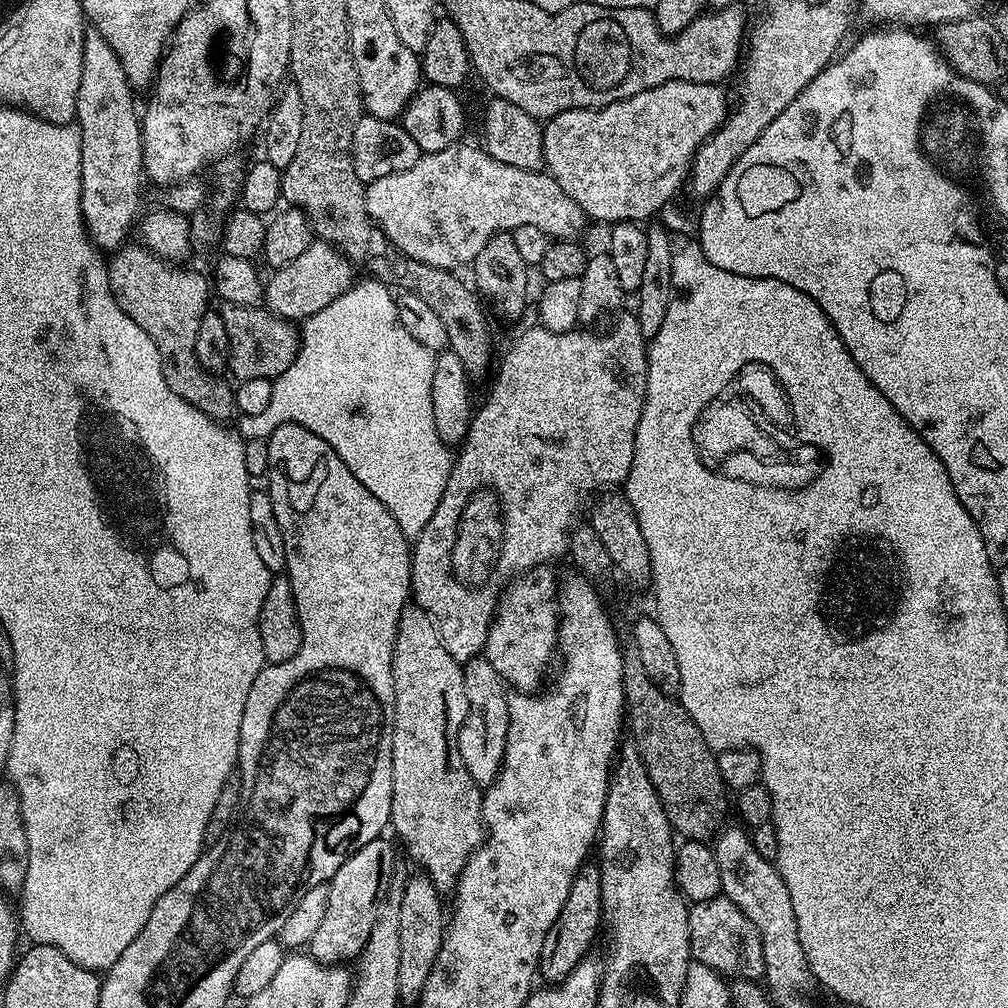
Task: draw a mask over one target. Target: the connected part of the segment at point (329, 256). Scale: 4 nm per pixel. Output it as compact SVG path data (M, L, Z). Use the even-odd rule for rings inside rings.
M319 238L313 239L294 262L286 262L286 266L275 269L272 277L267 277L264 285L263 303L269 312L281 316L284 320L303 322L309 320L318 310L323 310L334 302L348 288L352 287L354 265L352 261L342 258L341 252Z

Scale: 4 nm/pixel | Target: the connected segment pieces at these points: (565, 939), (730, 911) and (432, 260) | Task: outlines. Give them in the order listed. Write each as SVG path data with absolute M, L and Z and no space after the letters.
M585 863L580 873L574 878L570 886L570 894L566 894L566 902L562 902L562 910L550 926L546 934L546 942L542 942L542 954L540 955L540 967L538 976L541 981L549 985L558 984L589 955L592 943L596 940L596 931L602 928L602 890L600 889L600 870L595 863Z
M721 894L709 900L695 901L688 910L688 925L695 963L710 966L710 970L719 972L729 981L763 981L762 938L754 922L750 922L750 918L746 918L746 914L742 914L742 910L738 910L730 898Z
M464 143L421 155L410 170L386 174L386 178L371 181L364 190L364 205L372 223L384 231L397 250L418 262L426 262L426 266L456 270L459 264L471 265L482 246L490 242L489 232L472 232L472 208L516 208L512 204L512 172L508 172L508 166L489 156L483 147Z

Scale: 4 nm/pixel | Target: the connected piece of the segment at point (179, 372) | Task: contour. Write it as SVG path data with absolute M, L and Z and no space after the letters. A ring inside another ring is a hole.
M147 247L117 248L107 261L108 281L112 296L122 306L122 310L154 342L164 365L164 377L174 390L186 402L190 402L198 410L202 410L213 420L228 422L234 415L234 392L220 381L213 373L206 371L194 354L194 338L198 334L198 326L204 313L209 311L208 292L210 296L210 280L200 272L187 272L184 266L161 260Z

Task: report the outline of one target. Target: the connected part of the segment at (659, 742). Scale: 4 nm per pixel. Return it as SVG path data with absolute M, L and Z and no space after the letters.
M635 654L625 655L622 678L626 722L632 726L630 740L646 766L673 833L684 840L711 841L725 827L728 812L730 816L730 800L724 797L726 789L716 765L717 753L706 746L702 730L694 726L694 718L686 714L679 699L658 690Z

